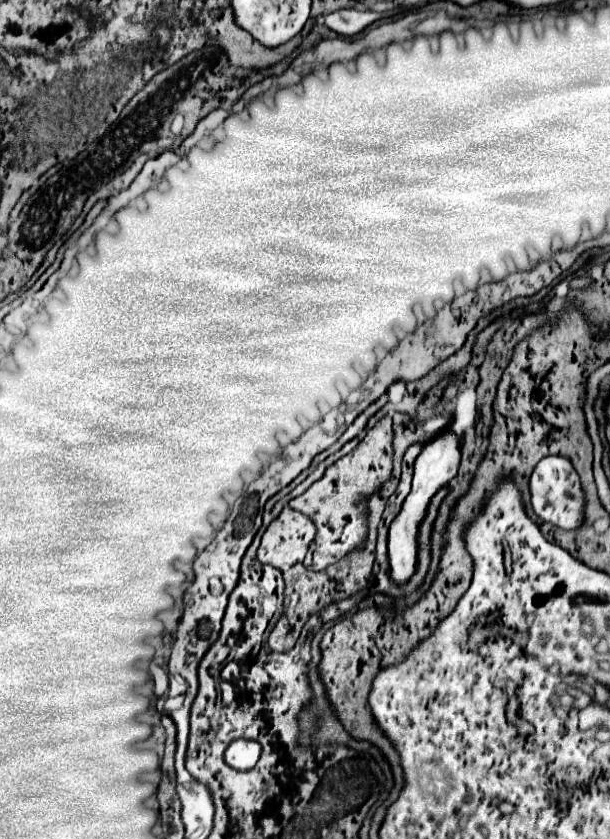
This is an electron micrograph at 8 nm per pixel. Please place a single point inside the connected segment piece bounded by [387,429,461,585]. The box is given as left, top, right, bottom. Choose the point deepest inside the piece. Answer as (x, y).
(437, 464)

